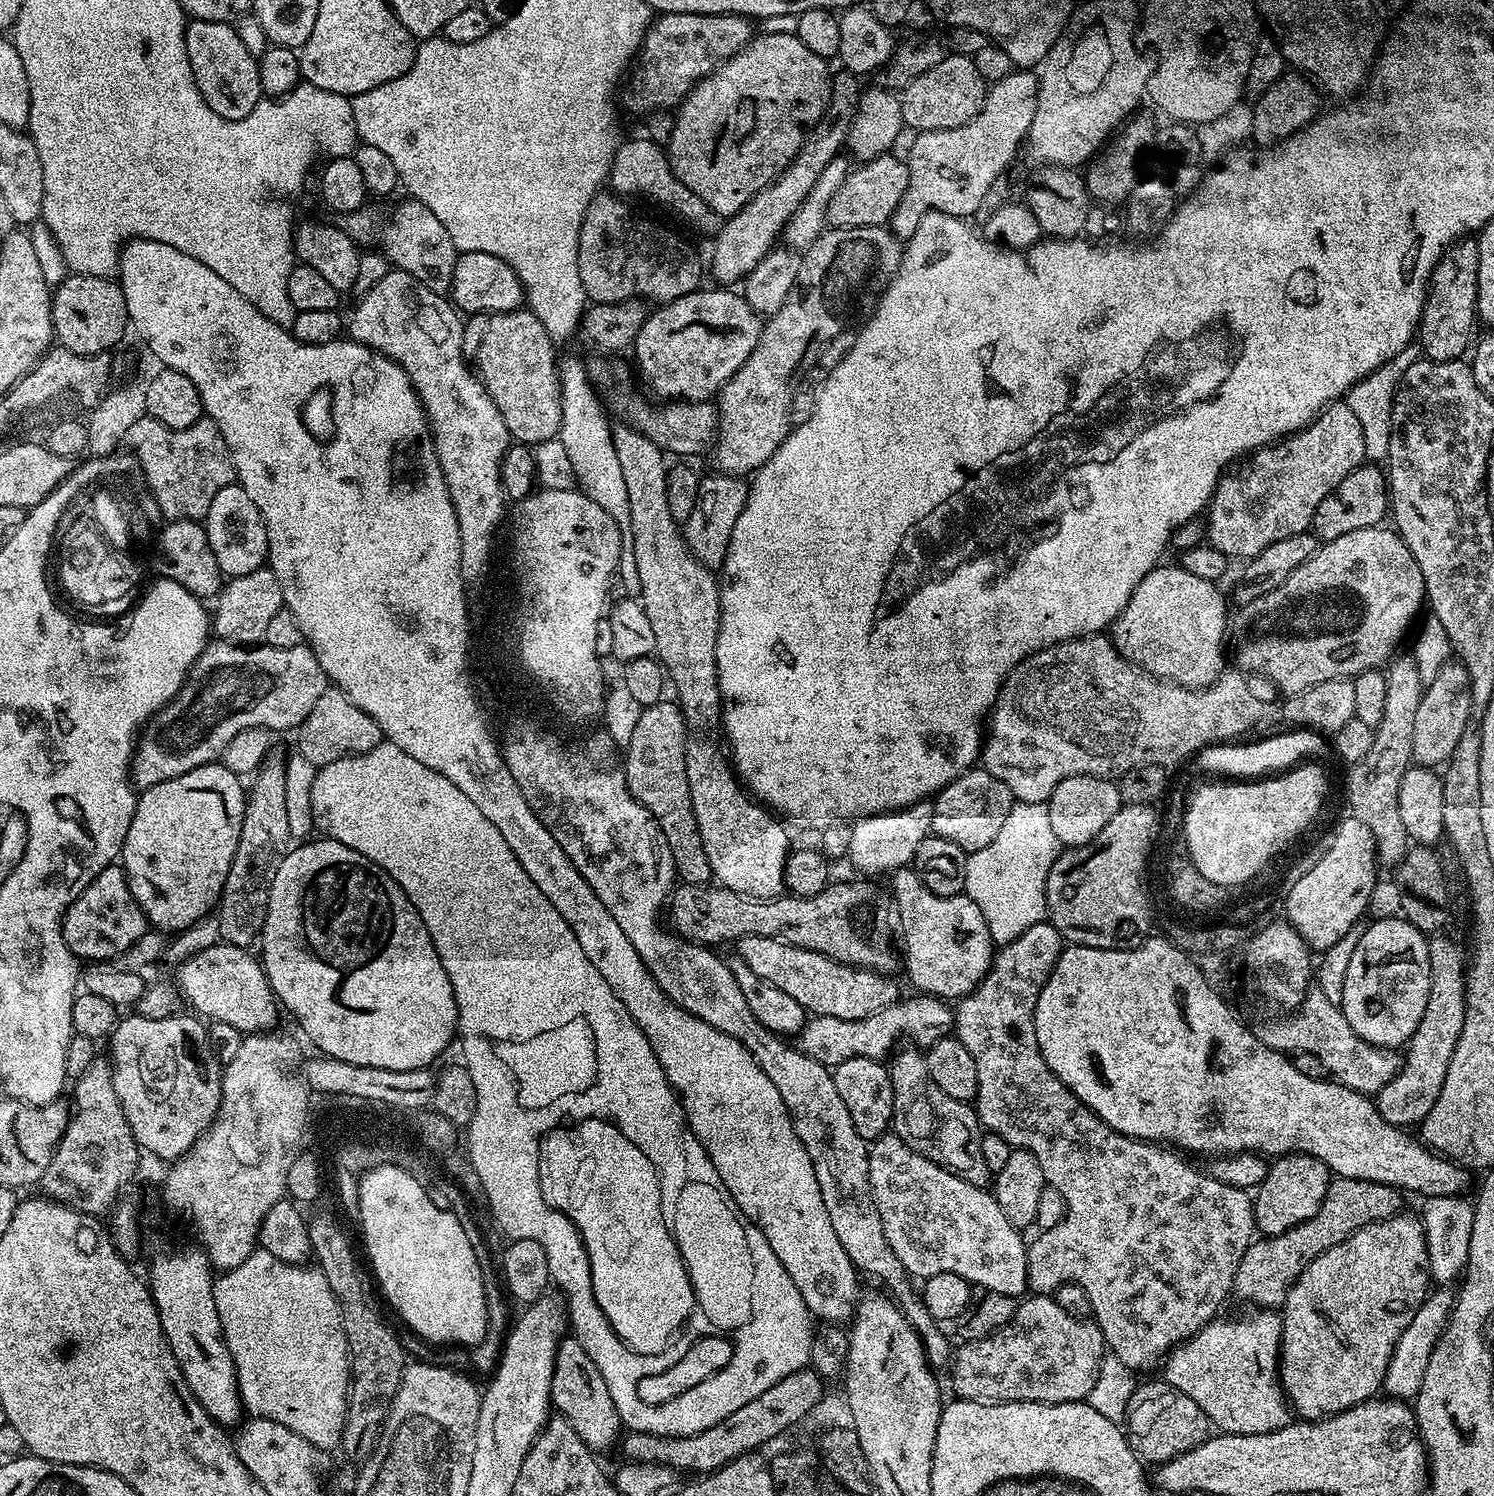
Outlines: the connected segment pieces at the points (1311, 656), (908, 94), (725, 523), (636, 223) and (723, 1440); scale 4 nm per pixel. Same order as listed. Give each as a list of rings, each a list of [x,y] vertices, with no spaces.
[[[1377,526],[1363,528],[1362,530],[1350,530],[1350,534],[1342,534],[1342,538],[1334,538],[1321,543],[1317,547],[1316,553],[1310,558],[1306,558],[1306,562],[1302,562],[1302,566],[1298,566],[1298,570],[1294,570],[1294,574],[1290,574],[1290,578],[1286,578],[1286,582],[1282,582],[1282,586],[1278,586],[1274,590],[1254,598],[1248,604],[1240,604],[1237,607],[1237,612],[1235,609],[1231,613],[1226,636],[1227,643],[1230,645],[1231,659],[1232,656],[1236,659],[1235,667],[1245,674],[1257,672],[1258,675],[1265,676],[1270,683],[1277,684],[1284,691],[1284,694],[1296,696],[1299,692],[1305,692],[1312,684],[1326,682],[1327,680],[1351,678],[1371,668],[1380,668],[1387,665],[1390,657],[1397,651],[1397,649],[1395,650],[1396,643],[1403,638],[1404,631],[1412,624],[1412,619],[1416,615],[1418,615],[1417,617],[1421,615],[1420,604],[1422,608],[1426,597],[1422,570],[1418,570],[1418,562],[1414,562],[1414,558],[1410,554],[1408,547],[1404,545],[1404,540],[1400,533],[1391,527],[1388,527],[1389,529],[1384,527]]]
[[[948,54],[938,66],[926,70],[926,74],[918,74],[918,78],[899,93],[902,118],[905,125],[909,129],[916,128],[917,133],[957,128],[980,113],[985,91],[986,81],[978,74],[978,66],[974,66],[971,56]]]
[[[725,472],[711,475],[705,475],[700,481],[700,497],[698,502],[694,502],[690,518],[683,521],[682,535],[695,560],[706,568],[720,570],[724,567],[726,550],[730,546],[730,534],[734,534],[734,522],[738,522],[738,514],[742,514],[746,506],[750,484],[747,479],[727,476]]]
[[[597,194],[593,197],[578,234],[578,274],[582,274],[585,297],[592,304],[622,304],[626,300],[643,298],[645,301],[656,300],[655,303],[661,305],[697,291],[701,287],[700,279],[706,276],[706,268],[700,265],[699,254],[674,233],[648,220],[628,216],[628,208],[624,205],[627,203],[619,195],[607,195]]]
[[[805,1366],[800,1371],[774,1382],[770,1390],[762,1390],[758,1398],[750,1398],[746,1406],[734,1410],[730,1418],[722,1418],[718,1426],[702,1430],[689,1436],[655,1436],[645,1432],[629,1431],[623,1437],[624,1452],[629,1461],[637,1464],[665,1464],[671,1468],[692,1474],[707,1474],[731,1462],[735,1456],[747,1456],[753,1450],[760,1450],[763,1444],[771,1442],[775,1436],[792,1428],[803,1416],[808,1416],[821,1407],[820,1399],[824,1396],[826,1382],[811,1367]]]

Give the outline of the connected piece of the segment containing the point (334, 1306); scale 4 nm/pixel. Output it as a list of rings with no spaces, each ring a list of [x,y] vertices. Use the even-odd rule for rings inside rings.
[[[257,1250],[246,1258],[240,1266],[234,1266],[229,1272],[217,1275],[212,1285],[214,1294],[214,1306],[218,1306],[218,1318],[224,1327],[224,1341],[228,1344],[228,1349],[234,1362],[236,1371],[236,1385],[240,1391],[240,1402],[243,1411],[249,1417],[260,1417],[262,1419],[272,1419],[274,1422],[281,1423],[287,1429],[312,1443],[314,1447],[325,1450],[332,1450],[332,1447],[339,1445],[344,1439],[344,1419],[348,1409],[348,1385],[350,1383],[350,1365],[348,1362],[348,1343],[346,1334],[342,1326],[340,1317],[340,1307],[330,1290],[330,1282],[321,1274],[319,1267],[311,1266],[308,1268],[304,1264],[287,1264],[274,1254]]]

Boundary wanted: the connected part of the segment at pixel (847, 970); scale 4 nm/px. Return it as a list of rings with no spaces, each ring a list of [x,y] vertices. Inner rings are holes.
[[[741,936],[735,941],[734,948],[738,959],[758,974],[762,982],[782,990],[782,994],[790,994],[790,998],[794,998],[794,1002],[812,1016],[861,1020],[898,1000],[896,984],[887,980],[887,975],[866,968],[854,968],[851,964],[839,964],[812,950],[757,936]]]

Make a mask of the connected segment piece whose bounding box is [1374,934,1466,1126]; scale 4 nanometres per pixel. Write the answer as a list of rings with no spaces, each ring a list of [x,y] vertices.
[[[1436,934],[1428,941],[1430,999],[1426,1002],[1426,1014],[1422,1014],[1418,1030],[1414,1030],[1412,1039],[1406,1045],[1408,1053],[1403,1053],[1399,1072],[1374,1096],[1376,1108],[1387,1124],[1416,1126],[1426,1118],[1426,1114],[1430,1114],[1430,1106],[1434,1106],[1434,1102],[1438,1102],[1438,1094],[1442,1094],[1442,1082],[1446,1082],[1446,1070],[1462,1034],[1462,1022],[1466,1018],[1466,956],[1460,953],[1454,941],[1446,937],[1444,934]]]

